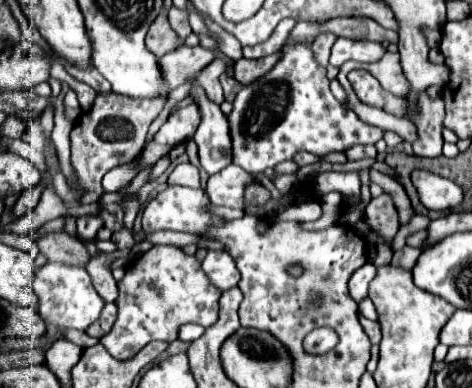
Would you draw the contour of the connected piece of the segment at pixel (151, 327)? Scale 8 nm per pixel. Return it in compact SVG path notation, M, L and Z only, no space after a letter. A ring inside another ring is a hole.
M154 246L150 252L138 256L116 286L118 318L112 330L100 338L100 344L116 360L130 360L152 340L176 340L182 324L192 322L208 328L218 319L221 291L202 272L198 258L184 254L176 246Z

